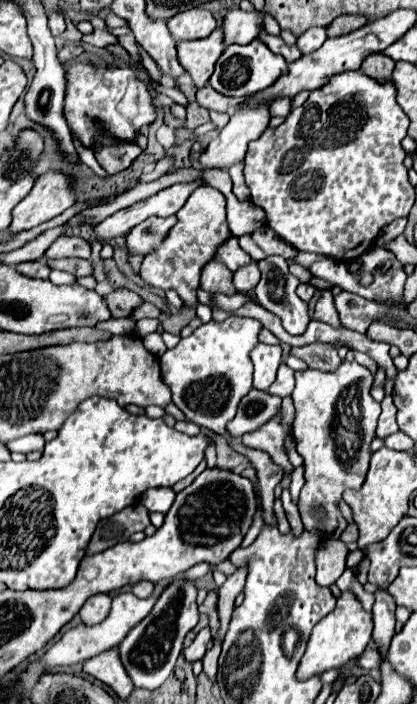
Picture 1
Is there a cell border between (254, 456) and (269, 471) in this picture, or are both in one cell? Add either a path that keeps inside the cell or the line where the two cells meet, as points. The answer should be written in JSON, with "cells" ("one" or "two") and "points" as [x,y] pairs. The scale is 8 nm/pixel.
{"cells":"one","points":[[261,465]]}

